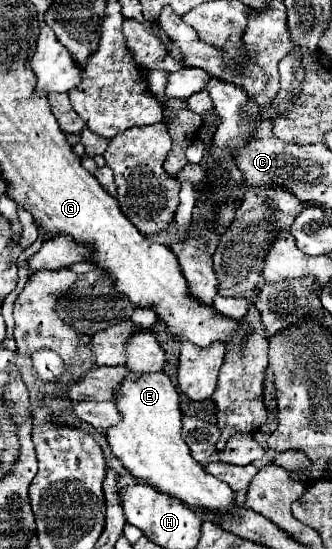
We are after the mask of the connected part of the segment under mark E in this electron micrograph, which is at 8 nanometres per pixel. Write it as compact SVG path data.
M128 371L114 395L120 421L108 427L106 439L114 457L142 483L180 499L186 505L226 513L236 507L232 489L220 479L208 475L204 467L190 457L188 445L182 441L182 411L178 393L166 373L134 373Z

